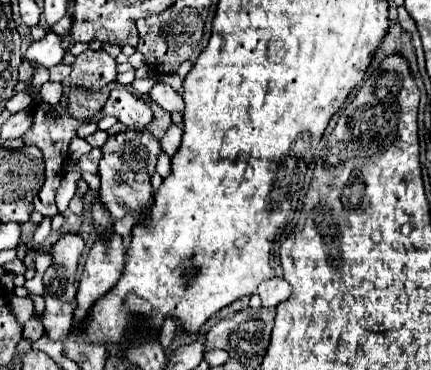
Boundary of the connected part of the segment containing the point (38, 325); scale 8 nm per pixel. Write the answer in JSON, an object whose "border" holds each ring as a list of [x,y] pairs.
{"border":[[[32,318],[30,322],[24,324],[24,338],[26,338],[26,340],[36,342],[36,340],[42,338],[42,334],[44,334],[44,330],[42,330],[42,322],[40,322],[40,318]]]}

